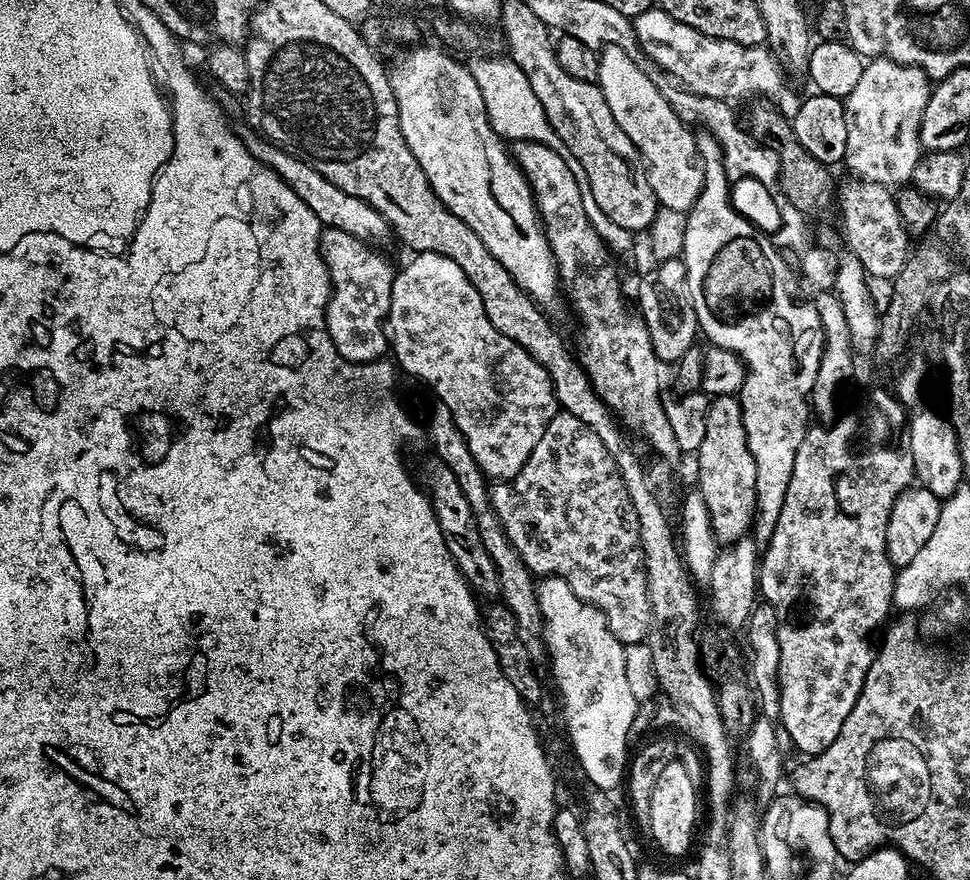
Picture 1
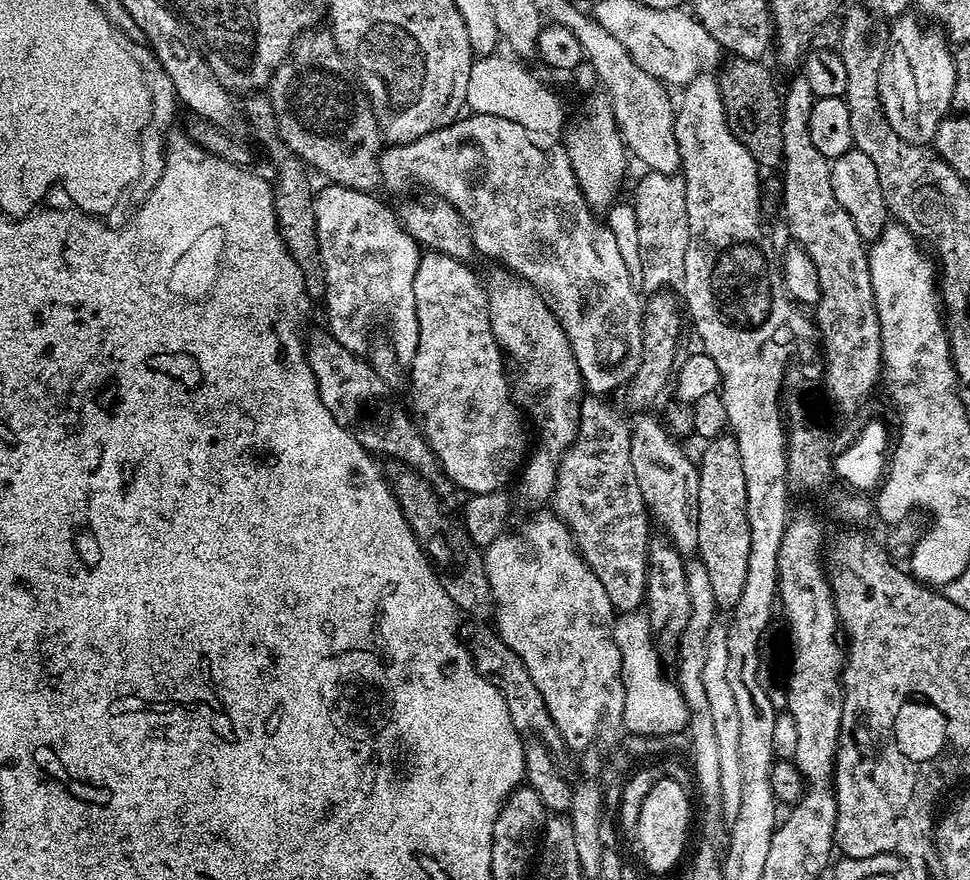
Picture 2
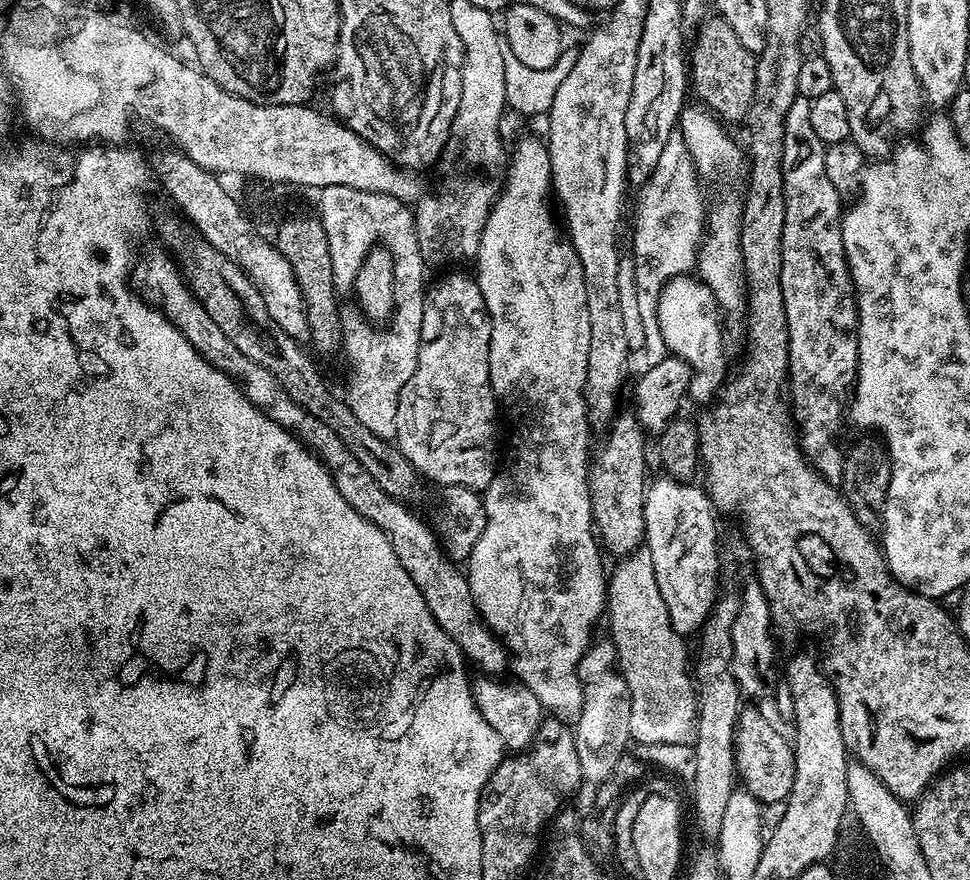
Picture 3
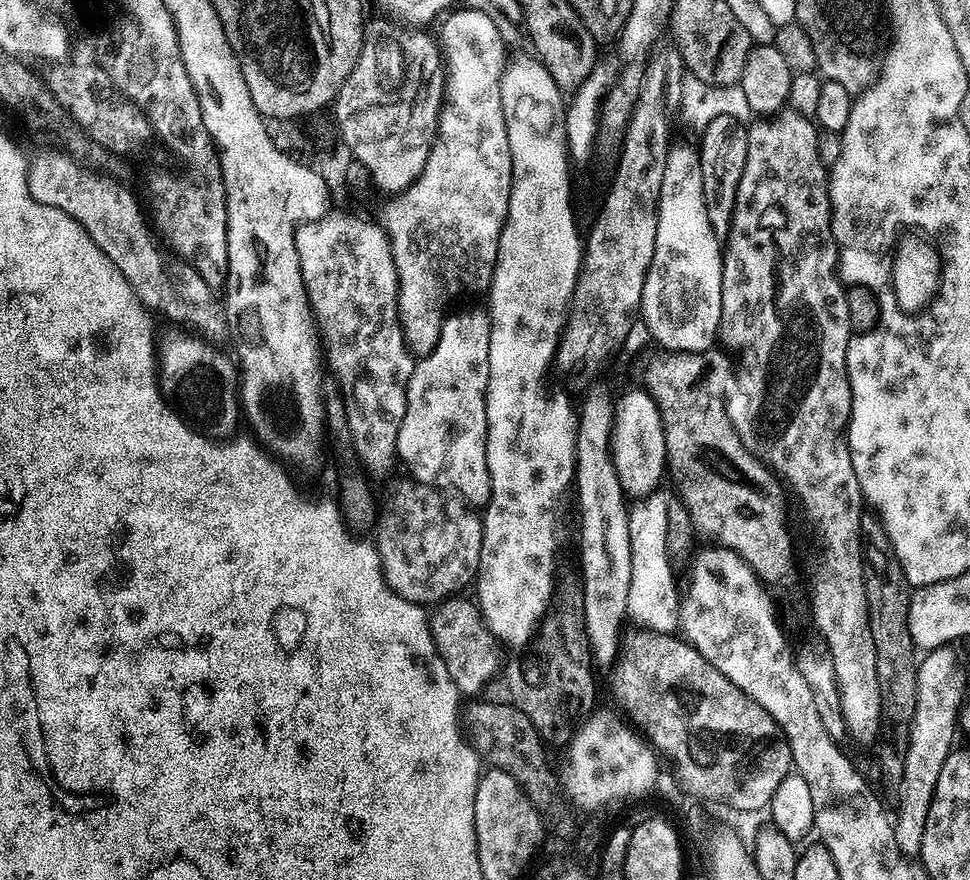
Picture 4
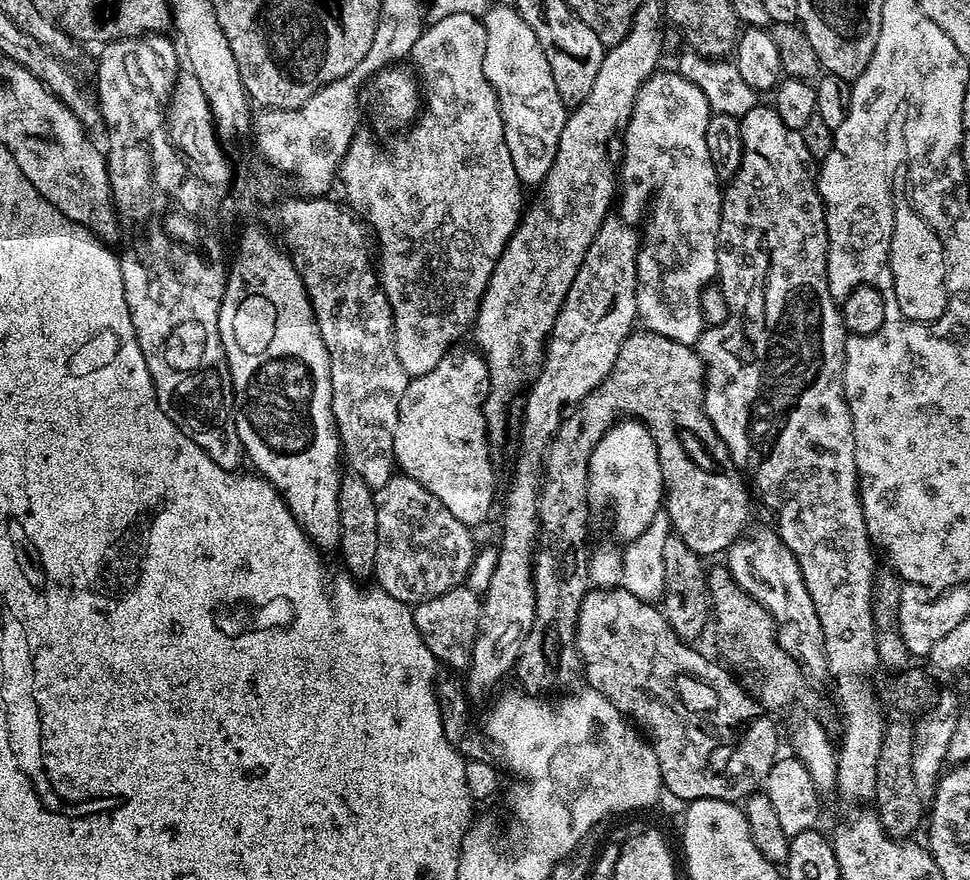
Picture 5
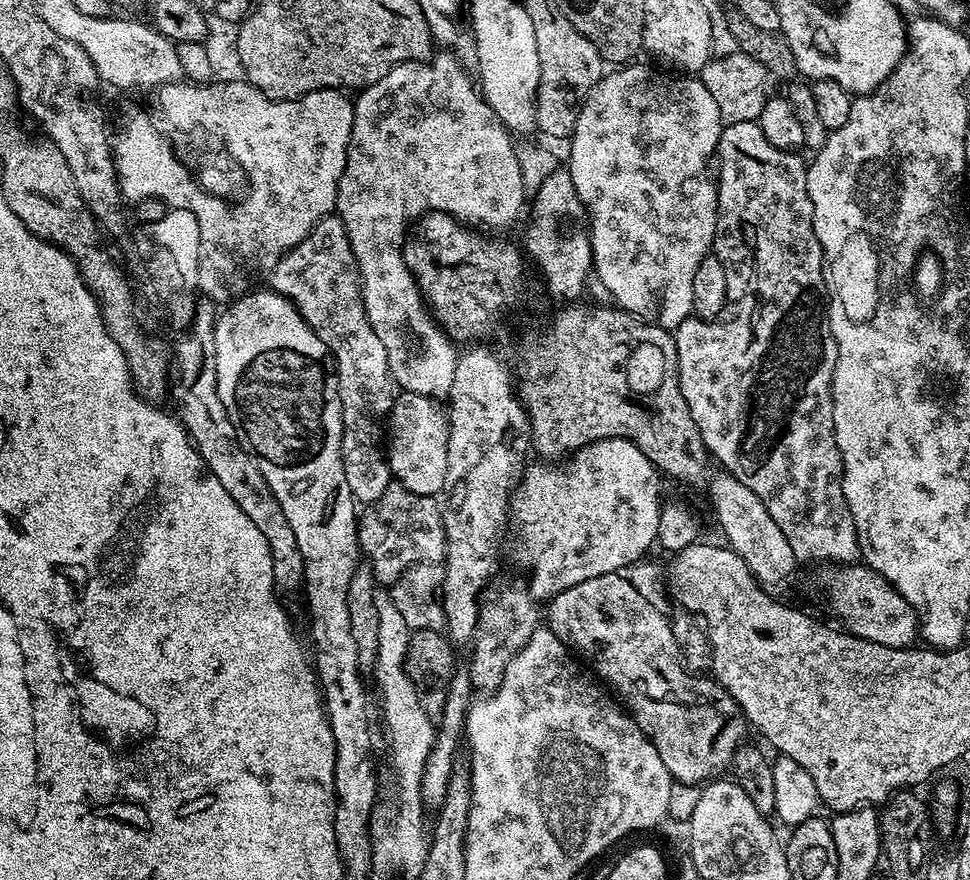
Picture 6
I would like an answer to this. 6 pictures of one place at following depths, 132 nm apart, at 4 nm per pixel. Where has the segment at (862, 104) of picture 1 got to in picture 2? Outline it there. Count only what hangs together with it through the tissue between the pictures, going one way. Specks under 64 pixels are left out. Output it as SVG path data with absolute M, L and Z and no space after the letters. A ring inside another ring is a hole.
M912 14L891 21L892 32L890 28L886 36L878 94L888 125L908 144L928 146L952 108L954 62L949 41L939 31L931 32L919 22Z

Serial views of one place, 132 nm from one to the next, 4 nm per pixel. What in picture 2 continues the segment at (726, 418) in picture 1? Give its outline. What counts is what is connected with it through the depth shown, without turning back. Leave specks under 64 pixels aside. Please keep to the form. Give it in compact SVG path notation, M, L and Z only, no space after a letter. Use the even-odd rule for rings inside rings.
M721 434L711 437L707 441L708 444L704 448L704 453L701 454L700 460L698 456L698 467L700 470L700 481L698 482L698 546L696 547L698 559L703 566L706 566L706 571L710 574L710 583L714 589L714 598L716 599L717 609L731 610L736 607L738 598L742 598L742 585L746 582L746 569L750 559L750 522L746 518L746 474L742 474L742 458L738 454L738 442L730 434Z

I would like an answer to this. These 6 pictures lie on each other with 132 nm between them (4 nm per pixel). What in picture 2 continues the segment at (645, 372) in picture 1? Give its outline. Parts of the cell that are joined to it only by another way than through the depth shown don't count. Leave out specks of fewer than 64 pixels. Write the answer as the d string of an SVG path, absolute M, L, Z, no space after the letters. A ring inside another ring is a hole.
M478 112L468 114L468 117L466 116L457 118L451 124L447 124L445 128L434 130L409 144L394 144L385 147L380 153L380 179L383 187L385 189L387 187L393 188L394 191L400 192L403 188L410 187L411 184L421 184L428 191L425 193L447 200L448 204L454 206L454 210L458 210L458 214L466 222L466 226L472 235L473 249L479 255L481 252L484 256L494 256L496 259L502 260L505 263L503 265L510 272L528 281L547 300L548 309L556 316L556 320L562 326L572 346L572 353L578 362L580 377L584 379L585 389L592 394L608 394L604 392L612 392L615 388L623 389L642 362L644 300L642 299L641 289L631 280L625 259L622 258L621 251L618 250L618 245L614 240L614 234L611 233L603 219L596 220L597 213L586 202L586 198L578 186L578 178L574 174L572 163L563 143L552 134L541 138L539 135L534 134L532 129L522 126L518 121L510 118L498 118L492 112ZM659 415L631 417L630 460L634 462L634 478L642 486L642 498L653 521L661 524L677 551L685 558L697 555L698 546L698 482L699 467L679 448L677 437L664 429Z

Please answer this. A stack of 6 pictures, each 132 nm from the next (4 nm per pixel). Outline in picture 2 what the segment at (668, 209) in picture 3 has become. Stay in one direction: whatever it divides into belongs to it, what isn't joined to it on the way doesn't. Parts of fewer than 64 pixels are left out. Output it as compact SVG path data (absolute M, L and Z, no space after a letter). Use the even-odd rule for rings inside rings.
M651 170L643 174L645 176L636 184L636 193L630 197L637 215L642 284L648 290L664 290L679 285L684 279L686 246L690 242L690 222L684 213L684 178L680 174Z

